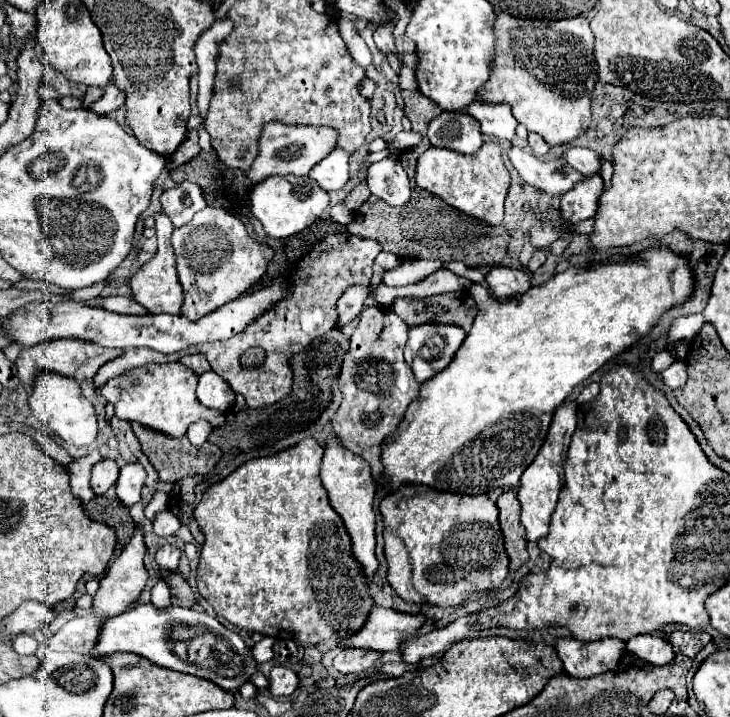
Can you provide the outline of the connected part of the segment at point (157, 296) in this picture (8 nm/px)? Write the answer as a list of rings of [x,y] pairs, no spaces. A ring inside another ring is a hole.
[[[157,215],[155,217],[155,229],[157,229],[157,241],[159,241],[159,249],[155,253],[155,257],[151,261],[147,261],[131,279],[129,279],[129,287],[133,291],[133,299],[143,305],[149,313],[179,313],[181,303],[183,303],[183,289],[181,283],[177,279],[177,271],[175,271],[175,253],[171,249],[171,233],[173,233],[173,225],[169,221],[167,215]]]

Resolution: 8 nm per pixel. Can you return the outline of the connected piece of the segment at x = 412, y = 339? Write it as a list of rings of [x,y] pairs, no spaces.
[[[417,325],[417,329],[409,329],[409,339],[405,345],[405,361],[411,365],[415,379],[419,383],[431,379],[435,373],[443,371],[449,361],[453,359],[455,351],[459,349],[459,345],[465,339],[465,329],[461,329],[459,325]]]

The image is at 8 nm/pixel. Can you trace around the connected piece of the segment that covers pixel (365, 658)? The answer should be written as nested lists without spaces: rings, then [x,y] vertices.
[[[344,649],[333,659],[333,667],[342,674],[369,671],[383,653],[363,651],[363,649]]]

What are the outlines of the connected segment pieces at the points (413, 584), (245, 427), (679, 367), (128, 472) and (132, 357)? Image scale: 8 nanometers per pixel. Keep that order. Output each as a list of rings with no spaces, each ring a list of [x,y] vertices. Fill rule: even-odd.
[[[405,485],[385,497],[379,511],[385,525],[385,557],[389,563],[387,581],[407,603],[421,605],[423,597],[427,605],[459,607],[475,591],[497,589],[509,575],[509,555],[499,527],[499,509],[487,495],[453,495],[437,493],[425,485]]]
[[[331,329],[323,337],[317,337],[317,341],[309,343],[303,353],[297,353],[291,357],[291,371],[293,371],[293,389],[287,399],[281,399],[279,403],[273,403],[269,407],[261,409],[249,409],[243,401],[243,397],[237,395],[233,407],[225,411],[225,423],[211,431],[209,441],[223,449],[223,457],[219,465],[213,469],[213,481],[221,481],[231,471],[235,471],[239,465],[243,465],[249,459],[255,457],[267,457],[273,453],[279,453],[283,449],[293,447],[301,439],[309,437],[307,431],[317,417],[323,413],[327,403],[331,401],[331,383],[341,367],[343,355],[349,347],[349,339],[337,329]]]
[[[677,361],[669,369],[665,369],[661,373],[661,377],[663,377],[665,385],[669,385],[671,389],[677,389],[677,387],[685,385],[685,381],[687,381],[687,365],[683,361]]]
[[[129,463],[121,467],[121,475],[117,479],[117,499],[125,507],[133,507],[141,501],[141,487],[145,483],[145,477],[147,473],[141,463]]]
[[[125,349],[119,357],[101,365],[97,375],[93,377],[93,385],[95,385],[95,389],[99,389],[103,383],[113,379],[115,375],[121,375],[129,369],[135,369],[135,367],[141,367],[147,363],[157,363],[155,351],[151,351],[151,349]]]

